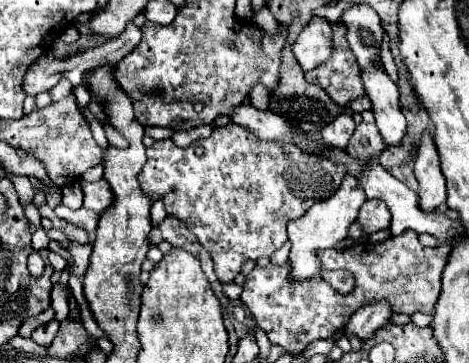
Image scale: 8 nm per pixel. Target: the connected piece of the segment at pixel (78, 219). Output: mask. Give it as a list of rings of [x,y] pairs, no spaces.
[[[59,203],[55,207],[55,215],[61,217],[63,221],[67,221],[67,223],[73,223],[73,225],[85,229],[87,233],[93,233],[95,227],[97,227],[97,213],[91,213],[85,207],[81,207],[81,209],[69,209],[63,203]]]

